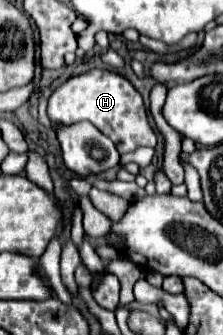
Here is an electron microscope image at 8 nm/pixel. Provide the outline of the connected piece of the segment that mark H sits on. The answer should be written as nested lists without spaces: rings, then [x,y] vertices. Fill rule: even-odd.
[[[90,70],[56,88],[48,100],[48,118],[52,124],[64,126],[88,120],[116,144],[120,154],[134,152],[140,146],[156,146],[158,142],[140,92],[124,76],[110,70]]]

